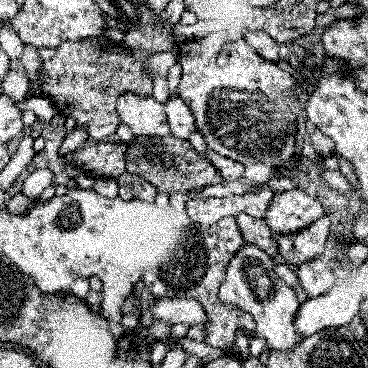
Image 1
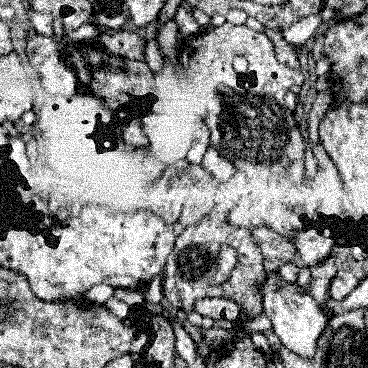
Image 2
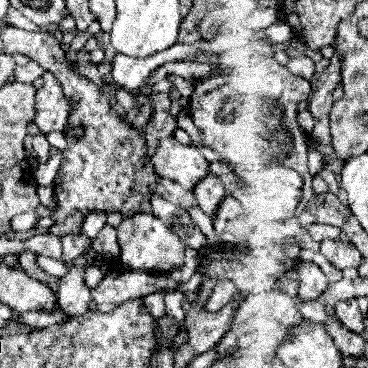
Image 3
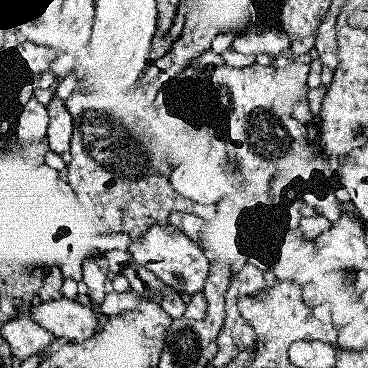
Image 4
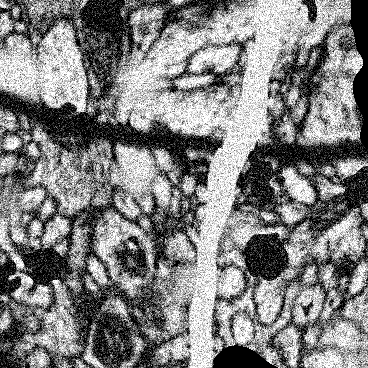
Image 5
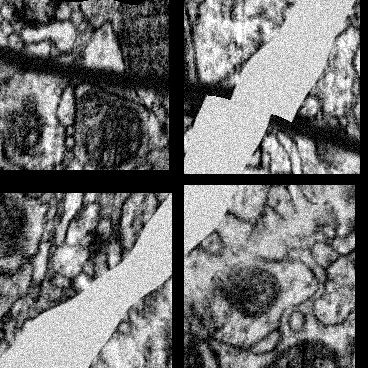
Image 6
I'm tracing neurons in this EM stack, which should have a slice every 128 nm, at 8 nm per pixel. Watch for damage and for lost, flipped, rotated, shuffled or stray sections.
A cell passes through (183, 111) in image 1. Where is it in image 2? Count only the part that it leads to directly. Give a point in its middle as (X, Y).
(199, 146)

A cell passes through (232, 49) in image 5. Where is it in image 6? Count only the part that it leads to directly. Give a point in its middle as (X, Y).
(307, 108)

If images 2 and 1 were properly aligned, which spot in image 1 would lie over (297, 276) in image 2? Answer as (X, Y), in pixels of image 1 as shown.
(280, 275)

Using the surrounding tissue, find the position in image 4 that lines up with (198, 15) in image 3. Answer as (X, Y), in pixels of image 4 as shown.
(176, 3)

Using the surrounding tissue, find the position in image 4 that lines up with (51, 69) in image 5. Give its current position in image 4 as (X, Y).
(105, 40)

